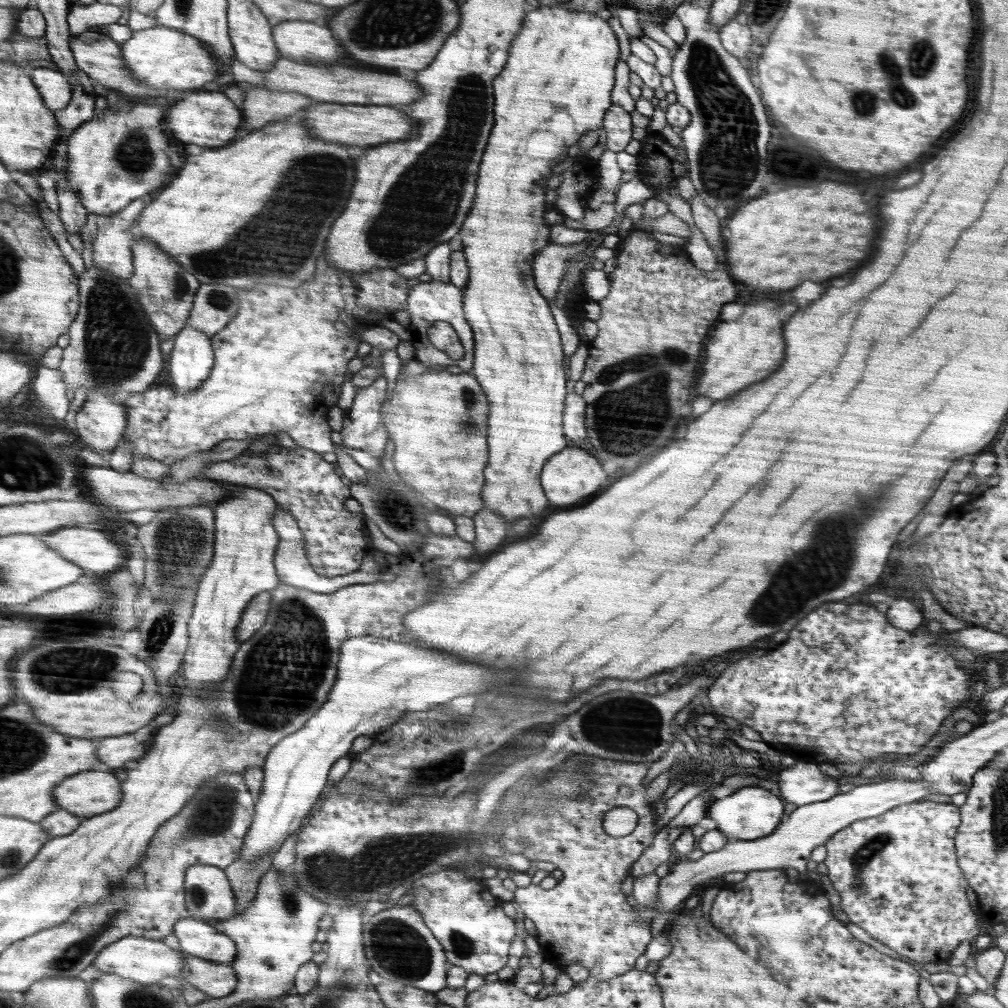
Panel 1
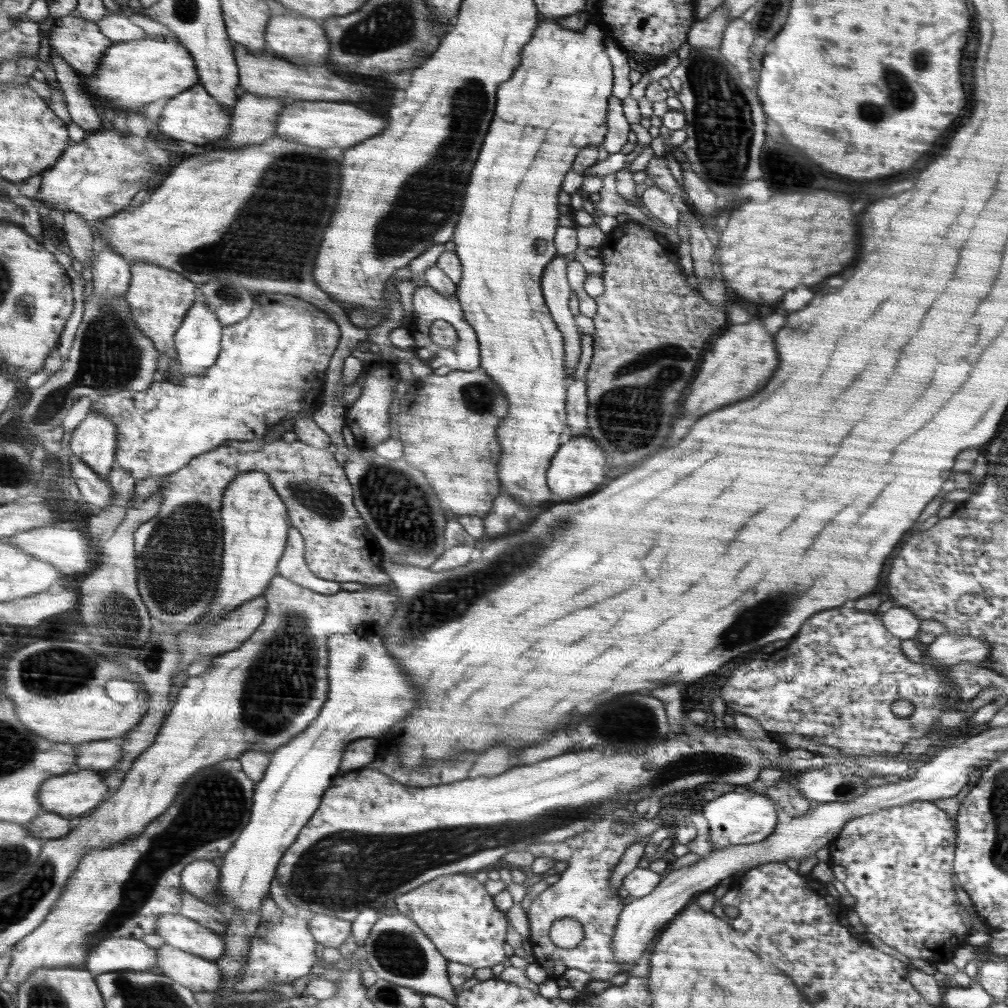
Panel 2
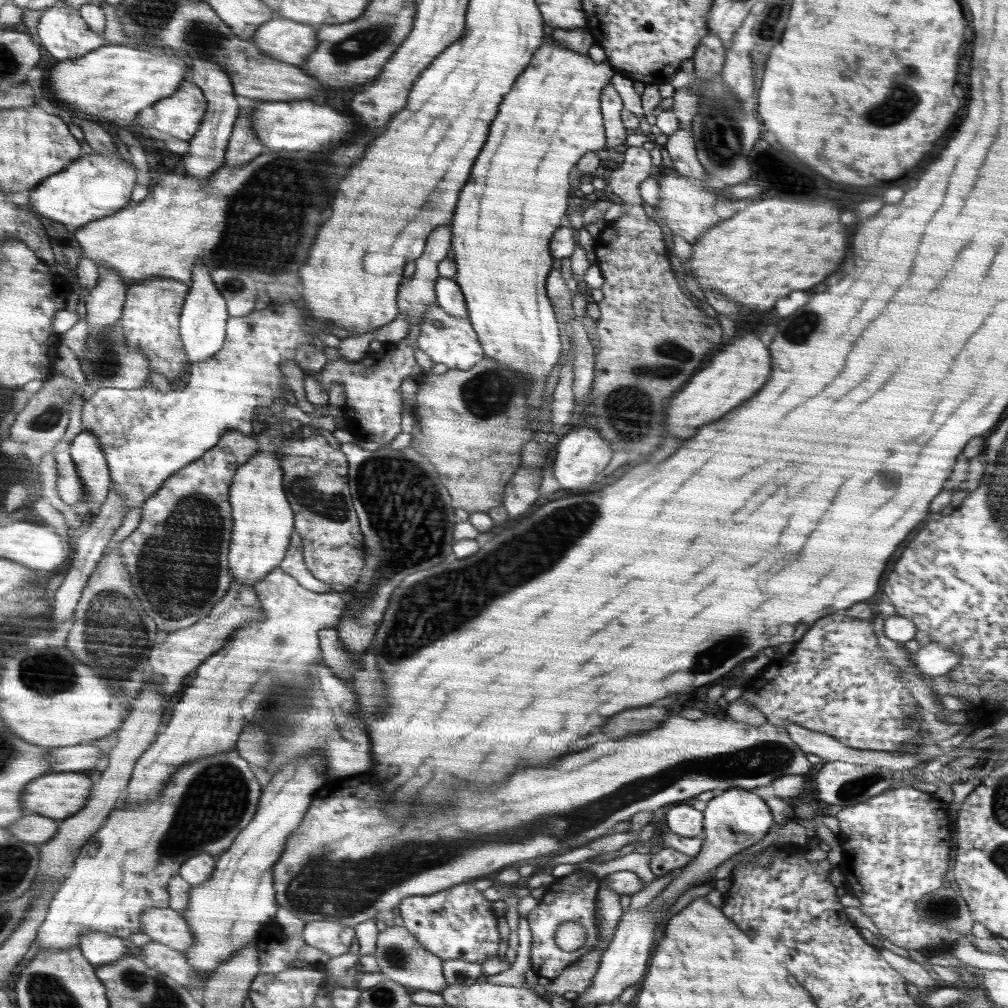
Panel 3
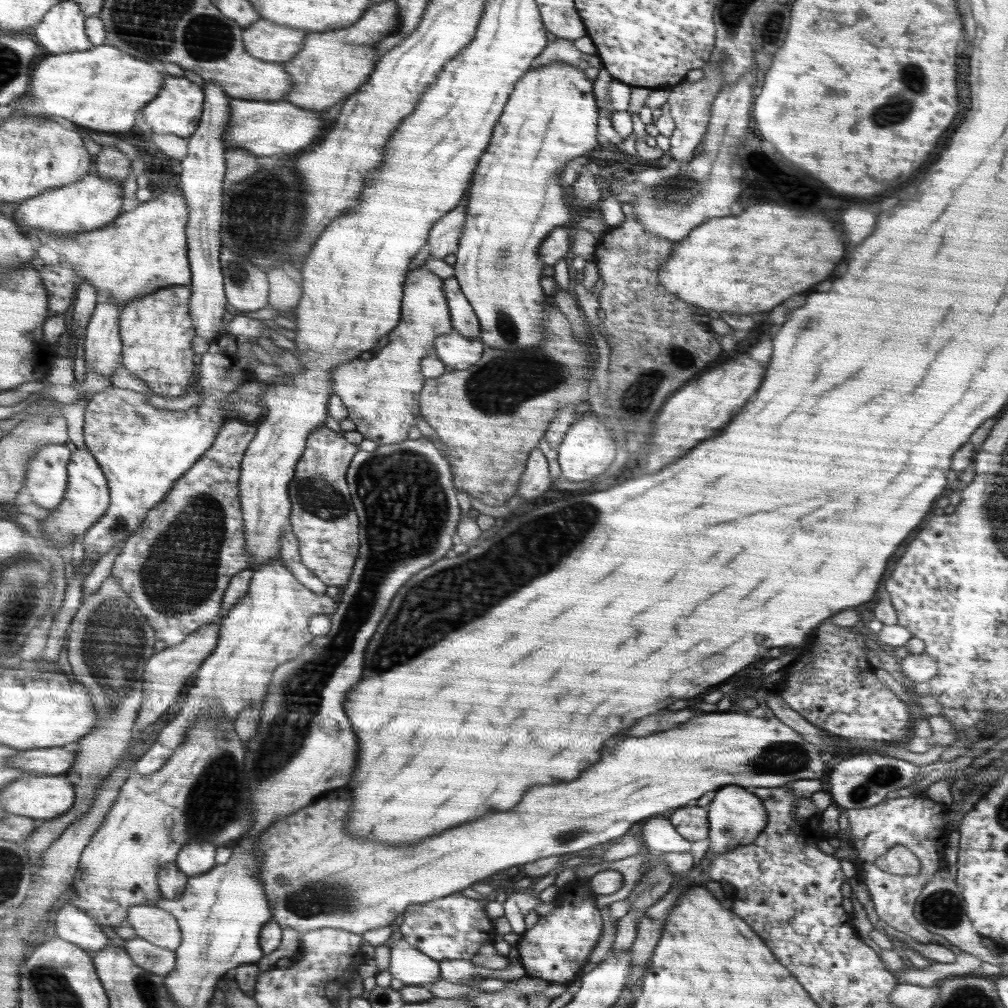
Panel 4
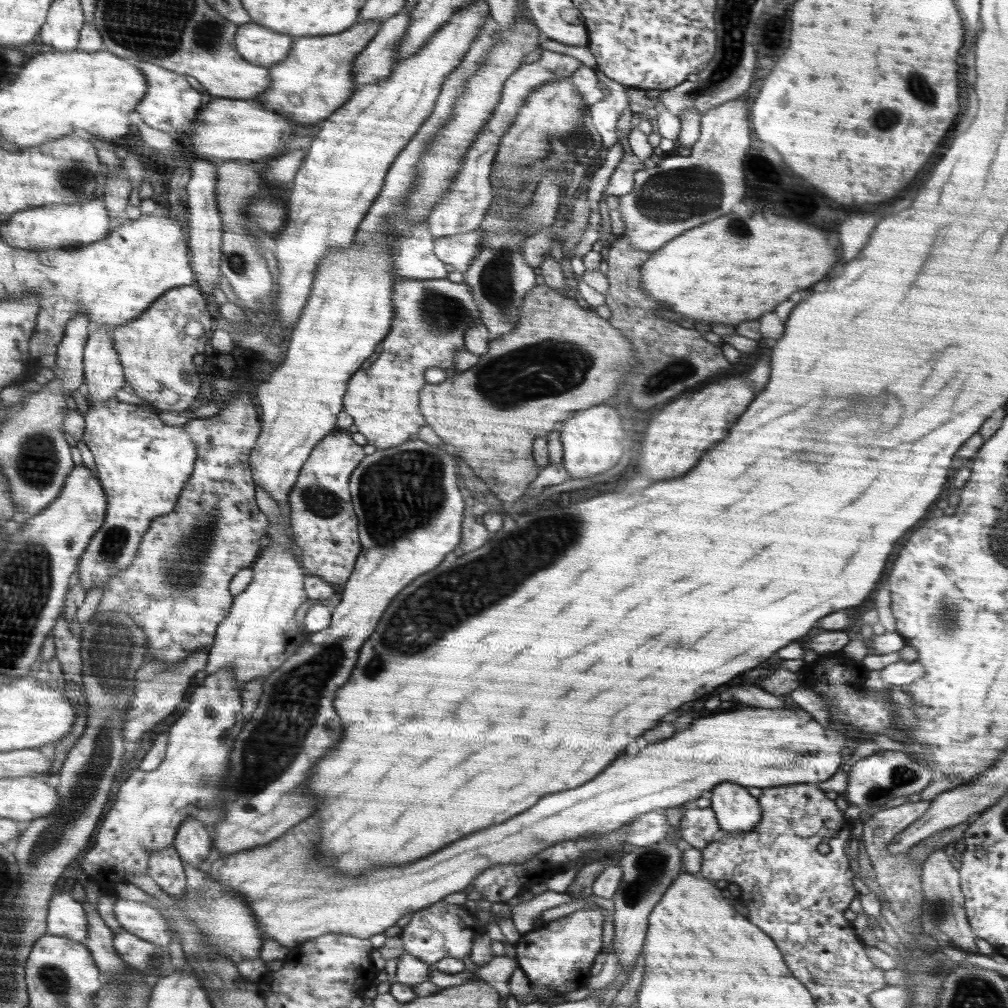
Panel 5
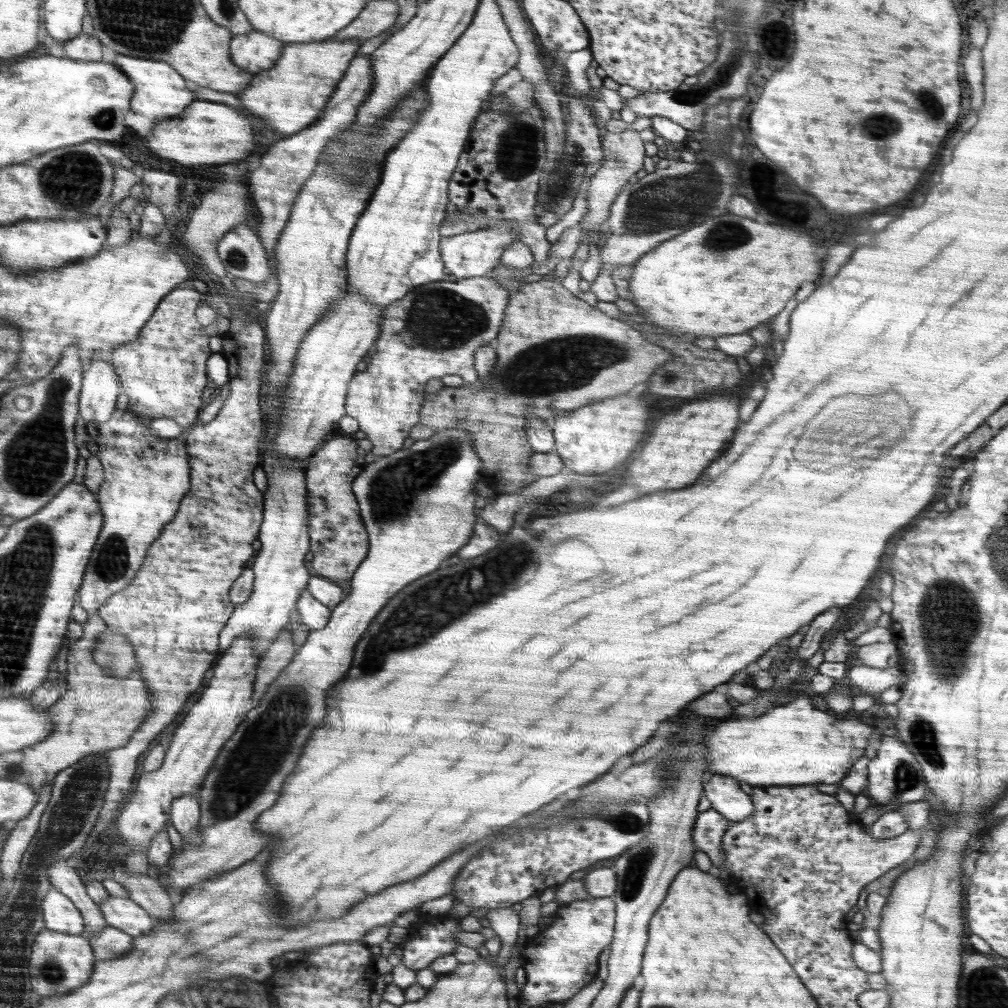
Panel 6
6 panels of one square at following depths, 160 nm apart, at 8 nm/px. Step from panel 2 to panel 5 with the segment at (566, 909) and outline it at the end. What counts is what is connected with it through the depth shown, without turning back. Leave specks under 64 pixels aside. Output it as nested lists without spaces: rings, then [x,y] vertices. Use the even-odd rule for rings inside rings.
[[[600,907],[577,910],[572,914],[567,914],[564,918],[549,922],[540,929],[524,933],[515,943],[515,958],[518,966],[524,971],[532,985],[555,989],[557,995],[562,996],[565,993],[574,992],[578,988],[586,987],[592,976],[590,973],[592,962],[602,950],[602,926],[605,923],[605,916],[609,915],[606,909],[601,909]]]

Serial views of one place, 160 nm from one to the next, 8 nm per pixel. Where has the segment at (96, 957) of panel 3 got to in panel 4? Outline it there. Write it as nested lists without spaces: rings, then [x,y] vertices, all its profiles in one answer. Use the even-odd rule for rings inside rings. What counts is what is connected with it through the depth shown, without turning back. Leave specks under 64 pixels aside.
[[[64,905],[54,918],[55,935],[95,953],[105,947],[110,939],[100,925],[86,911],[74,905]]]

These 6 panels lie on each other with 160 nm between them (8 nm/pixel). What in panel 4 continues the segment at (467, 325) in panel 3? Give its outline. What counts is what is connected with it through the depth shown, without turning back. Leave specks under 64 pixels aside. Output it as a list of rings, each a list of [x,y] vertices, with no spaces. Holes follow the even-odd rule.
[[[454,328],[450,333],[435,338],[437,357],[456,370],[466,370],[476,364],[485,347],[480,337],[462,336]]]

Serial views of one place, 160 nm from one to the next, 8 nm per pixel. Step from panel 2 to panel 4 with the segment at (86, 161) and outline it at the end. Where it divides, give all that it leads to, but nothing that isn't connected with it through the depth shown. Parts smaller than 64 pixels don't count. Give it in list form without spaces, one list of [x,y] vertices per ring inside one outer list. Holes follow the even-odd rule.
[[[93,171],[78,183],[57,186],[44,194],[28,198],[17,204],[13,218],[20,218],[22,230],[44,230],[54,234],[80,234],[111,225],[122,212],[122,188],[104,182],[103,175]]]

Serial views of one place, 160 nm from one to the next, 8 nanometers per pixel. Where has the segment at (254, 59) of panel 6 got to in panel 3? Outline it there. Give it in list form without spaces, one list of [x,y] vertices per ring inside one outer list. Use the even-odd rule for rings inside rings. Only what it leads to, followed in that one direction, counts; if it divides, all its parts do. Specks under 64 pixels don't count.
[[[274,18],[267,22],[251,39],[260,52],[270,58],[280,58],[280,62],[302,64],[308,54],[316,48],[316,30],[306,24],[298,24],[286,18]]]

